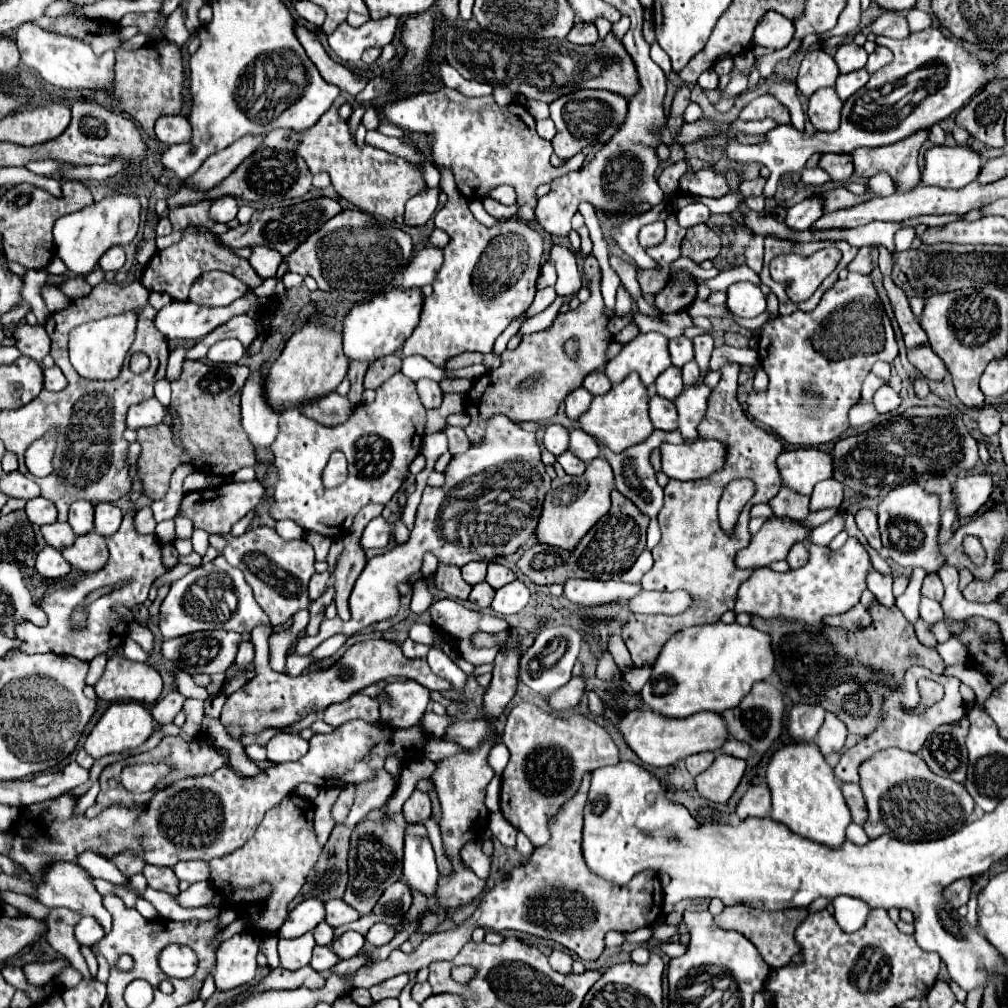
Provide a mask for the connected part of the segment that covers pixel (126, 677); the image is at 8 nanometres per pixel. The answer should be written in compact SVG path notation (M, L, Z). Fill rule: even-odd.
M123 655L109 657L95 693L105 701L139 701L153 705L161 695L161 675L147 663L129 661Z

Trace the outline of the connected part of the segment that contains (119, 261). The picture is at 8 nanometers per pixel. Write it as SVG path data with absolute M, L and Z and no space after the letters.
M111 247L103 259L99 259L99 267L103 271L119 271L125 265L125 251L123 247Z

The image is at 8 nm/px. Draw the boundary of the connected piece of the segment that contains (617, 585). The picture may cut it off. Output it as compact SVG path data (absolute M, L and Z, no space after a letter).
M569 579L565 583L565 597L583 607L599 607L615 601L631 599L641 585L629 585L621 581L599 581L599 579Z

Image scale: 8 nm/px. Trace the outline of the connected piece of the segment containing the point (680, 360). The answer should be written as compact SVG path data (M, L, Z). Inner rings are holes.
M687 337L671 339L669 353L671 353L671 361L673 361L675 367L683 367L685 363L693 361L693 343L691 343L691 339L687 339Z

